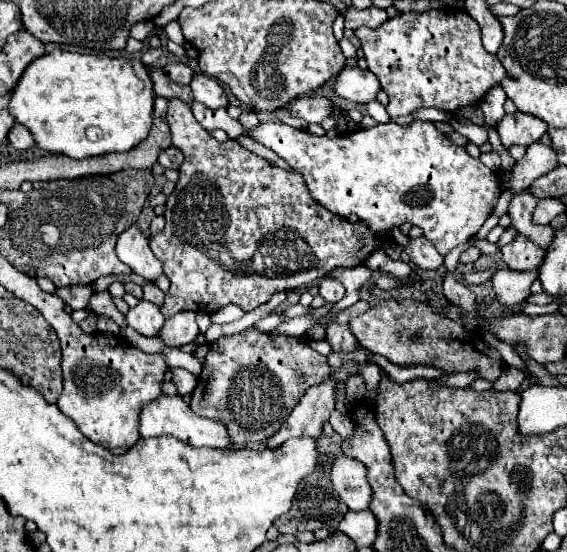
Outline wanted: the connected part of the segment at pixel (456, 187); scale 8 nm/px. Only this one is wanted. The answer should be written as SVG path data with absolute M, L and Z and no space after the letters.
M271 121L259 123L247 135L273 149L289 167L299 171L305 177L311 197L331 213L341 217L353 213L379 235L389 235L391 227L405 221L419 225L441 255L447 255L453 247L475 237L501 195L499 173L471 157L463 147L453 145L431 121L413 121L409 125L387 123L373 129L355 129L349 135L339 135L335 139L329 139L327 135L317 137L281 121Z

